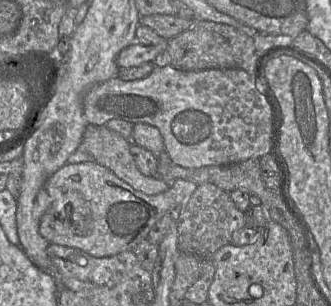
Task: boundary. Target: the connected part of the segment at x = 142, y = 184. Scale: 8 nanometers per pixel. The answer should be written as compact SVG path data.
M88 124L79 150L89 153L93 161L106 167L133 189L146 195L157 195L169 186L159 176L144 176L138 170L130 152L132 142L105 125Z

